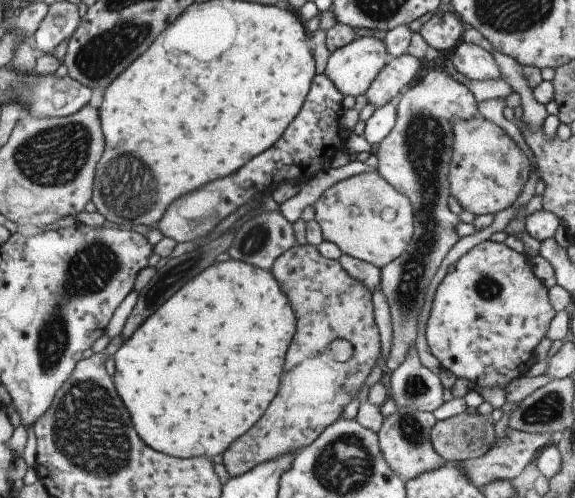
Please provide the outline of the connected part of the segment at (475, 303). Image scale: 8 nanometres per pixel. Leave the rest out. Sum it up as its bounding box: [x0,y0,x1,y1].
[424,240,555,391]

